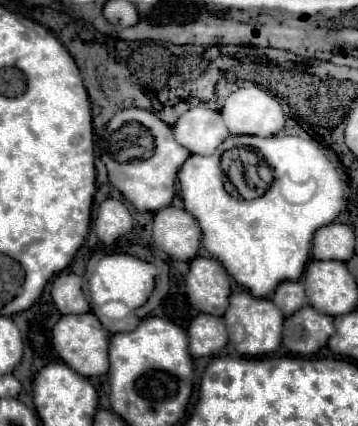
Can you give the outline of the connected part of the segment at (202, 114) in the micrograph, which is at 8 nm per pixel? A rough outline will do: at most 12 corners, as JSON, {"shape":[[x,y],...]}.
{"shape":[[186,111],[176,141],[196,155],[212,155],[228,135],[220,113]]}

